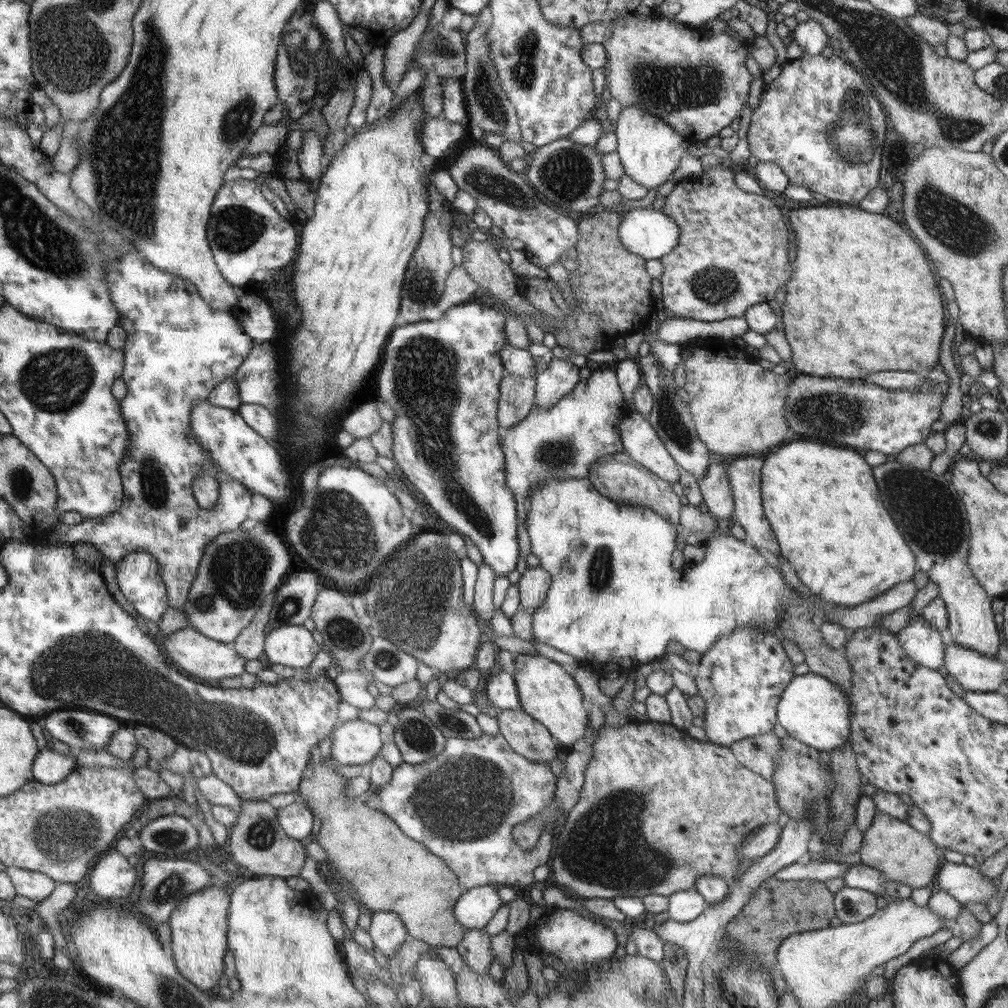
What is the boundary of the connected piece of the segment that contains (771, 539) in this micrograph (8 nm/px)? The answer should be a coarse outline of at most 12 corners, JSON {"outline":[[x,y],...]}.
{"outline":[[763,456],[725,464],[731,523],[771,559],[781,550],[763,511]]}

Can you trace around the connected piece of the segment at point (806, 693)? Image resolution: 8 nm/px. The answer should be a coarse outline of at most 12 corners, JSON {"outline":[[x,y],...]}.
{"outline":[[792,677],[776,710],[792,738],[830,752],[850,741],[849,696]]}

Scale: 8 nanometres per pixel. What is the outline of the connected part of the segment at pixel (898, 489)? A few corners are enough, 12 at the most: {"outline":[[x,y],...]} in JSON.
{"outline":[[873,466],[886,510],[938,587],[954,642],[997,658],[992,598],[944,474]]}

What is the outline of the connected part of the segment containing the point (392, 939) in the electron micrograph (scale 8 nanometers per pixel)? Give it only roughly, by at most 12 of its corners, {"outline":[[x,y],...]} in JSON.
{"outline":[[390,911],[373,913],[370,933],[376,948],[394,956],[409,935]]}

